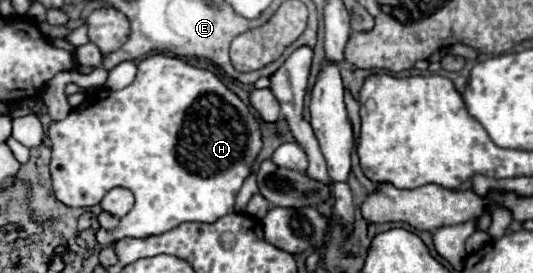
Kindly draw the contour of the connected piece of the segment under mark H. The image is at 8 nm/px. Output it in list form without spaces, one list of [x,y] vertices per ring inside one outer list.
[[[162,53],[150,55],[146,59],[142,59],[138,63],[138,73],[132,85],[120,89],[120,91],[110,91],[110,89],[90,89],[82,101],[82,105],[78,105],[76,109],[70,111],[68,117],[64,117],[62,121],[52,121],[48,135],[52,139],[52,161],[50,161],[50,173],[52,173],[52,185],[54,185],[54,193],[56,199],[62,201],[64,205],[70,207],[92,207],[96,203],[102,201],[102,197],[114,189],[114,187],[126,187],[134,193],[136,203],[134,207],[120,219],[120,223],[110,229],[110,231],[102,231],[96,233],[96,241],[100,245],[112,245],[120,239],[126,237],[136,237],[136,239],[146,239],[150,235],[162,235],[174,227],[178,227],[180,223],[186,221],[202,221],[202,223],[214,223],[220,217],[228,215],[234,211],[234,201],[236,195],[244,183],[244,179],[250,175],[250,167],[254,163],[254,159],[258,157],[260,149],[262,149],[262,139],[260,139],[260,125],[256,121],[256,117],[250,113],[250,109],[212,73],[206,69],[198,69],[188,65],[186,61],[178,59],[178,57],[168,57]]]

